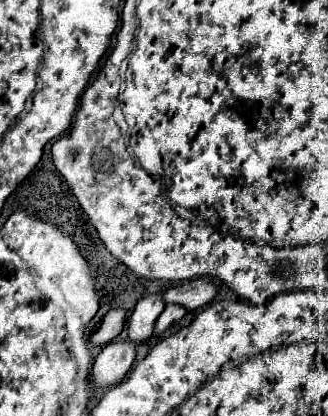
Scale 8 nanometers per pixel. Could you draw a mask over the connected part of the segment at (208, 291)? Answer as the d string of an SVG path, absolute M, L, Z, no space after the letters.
M211 278L181 282L179 286L173 286L163 292L163 298L167 304L181 304L187 310L197 310L209 304L215 296L217 296L217 286L211 282Z

